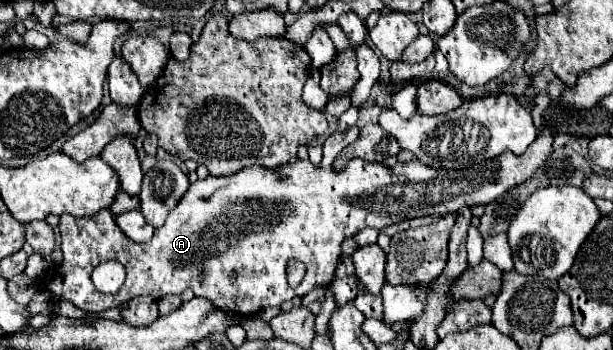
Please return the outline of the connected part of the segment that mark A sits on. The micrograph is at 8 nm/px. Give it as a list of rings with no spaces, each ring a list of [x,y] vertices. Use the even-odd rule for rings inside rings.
[[[358,127],[332,133],[324,143],[322,165],[312,165],[308,159],[292,159],[276,169],[254,165],[228,177],[208,175],[206,179],[194,181],[180,203],[170,211],[166,223],[154,229],[154,237],[148,243],[130,241],[108,209],[80,219],[62,215],[60,247],[64,257],[60,265],[54,265],[46,273],[40,287],[44,285],[52,297],[70,301],[86,313],[120,307],[140,295],[162,299],[194,287],[196,297],[208,299],[224,313],[238,317],[254,315],[264,307],[280,307],[296,295],[302,297],[314,287],[328,285],[334,279],[342,255],[342,241],[354,237],[364,227],[382,229],[404,219],[422,215],[444,217],[462,207],[492,203],[508,189],[530,179],[532,173],[546,163],[554,137],[554,133],[544,127],[526,153],[518,157],[502,153],[486,163],[458,171],[434,169],[418,161],[386,167],[364,159],[350,159],[342,171],[334,171],[334,159],[346,145],[354,143],[358,135]],[[108,259],[116,259],[126,267],[124,297],[104,295],[92,285],[92,271]],[[290,259],[298,259],[306,265],[306,277],[298,287],[290,287],[286,281],[286,265]]]

